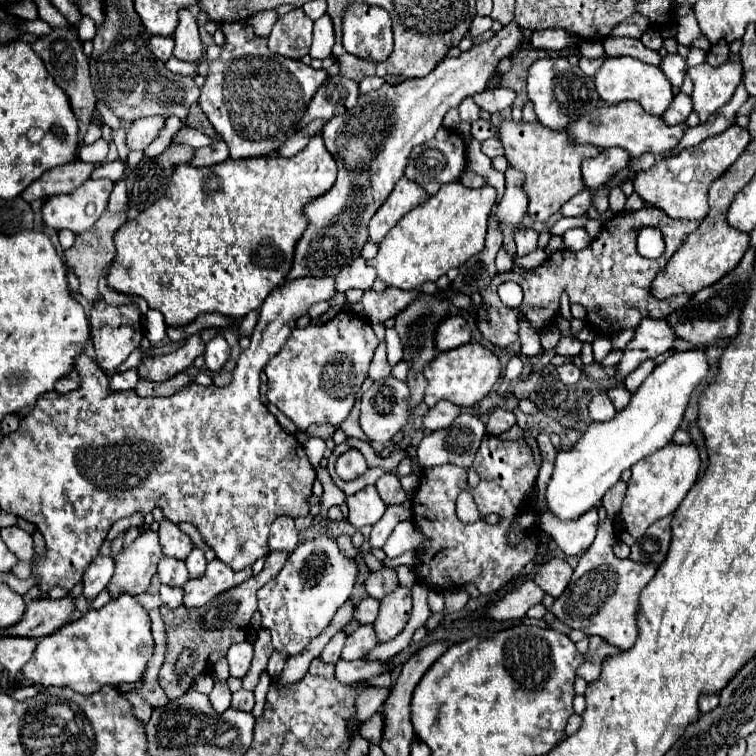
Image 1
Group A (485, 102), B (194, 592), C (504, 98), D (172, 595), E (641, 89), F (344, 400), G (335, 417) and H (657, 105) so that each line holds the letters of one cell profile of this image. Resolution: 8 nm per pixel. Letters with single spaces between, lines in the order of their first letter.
A C
B
D
E H
F G

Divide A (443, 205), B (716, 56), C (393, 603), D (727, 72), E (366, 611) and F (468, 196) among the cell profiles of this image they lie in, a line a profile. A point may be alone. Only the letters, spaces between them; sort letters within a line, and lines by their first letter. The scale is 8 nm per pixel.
A F
B
C
D
E

